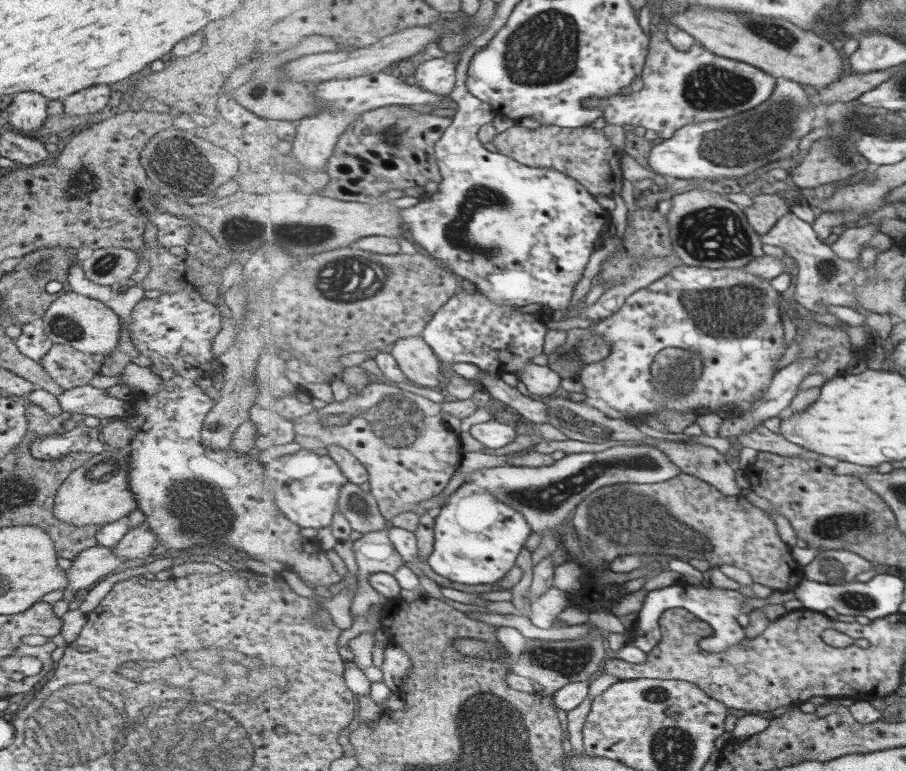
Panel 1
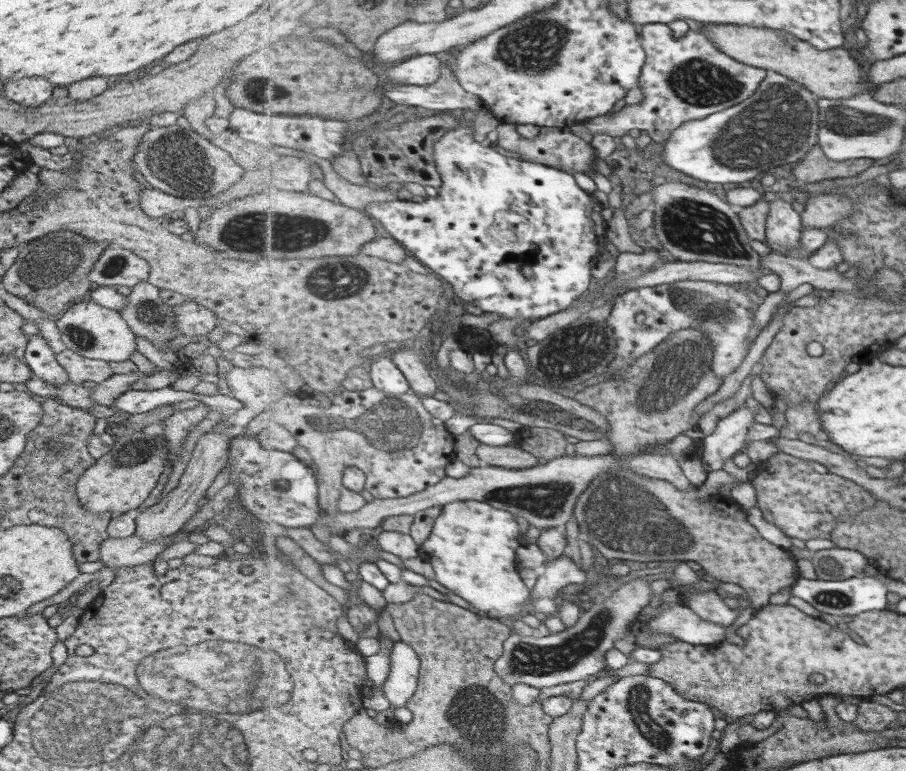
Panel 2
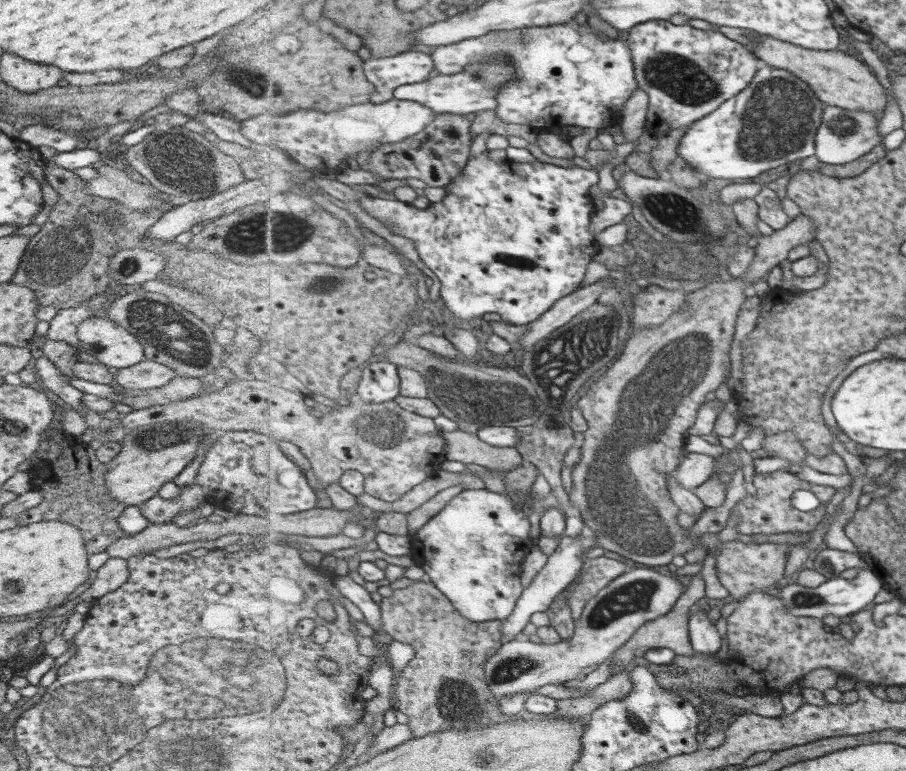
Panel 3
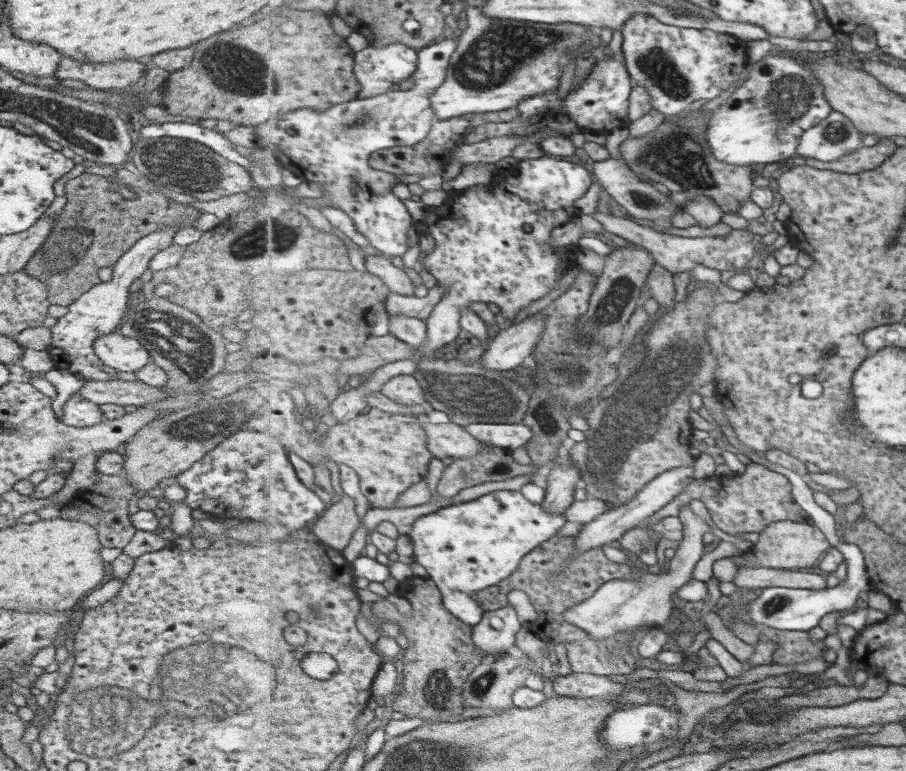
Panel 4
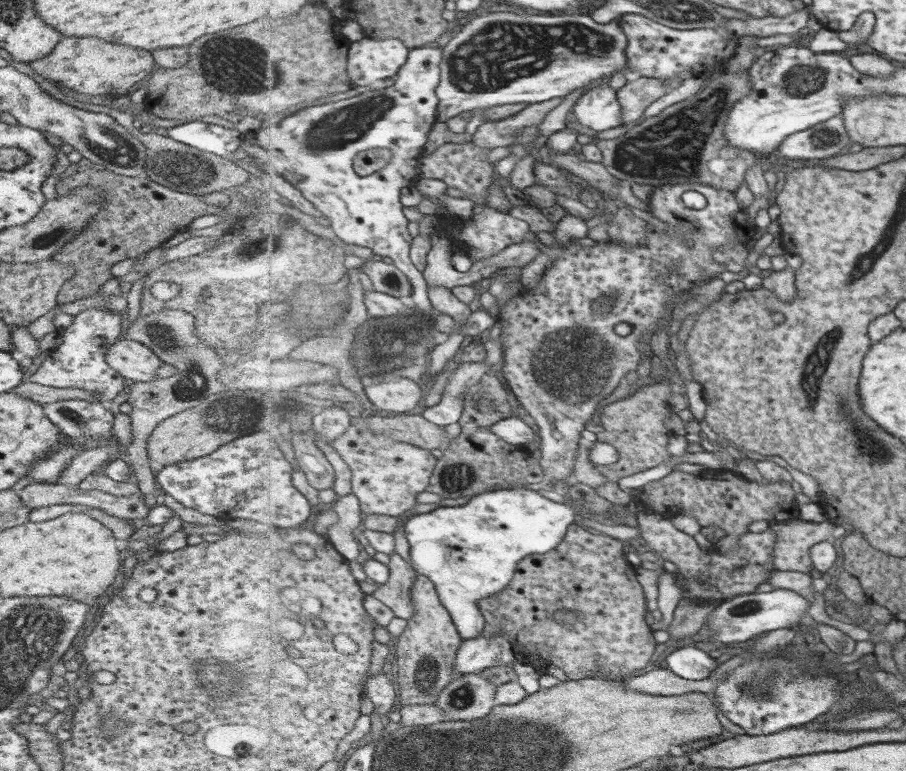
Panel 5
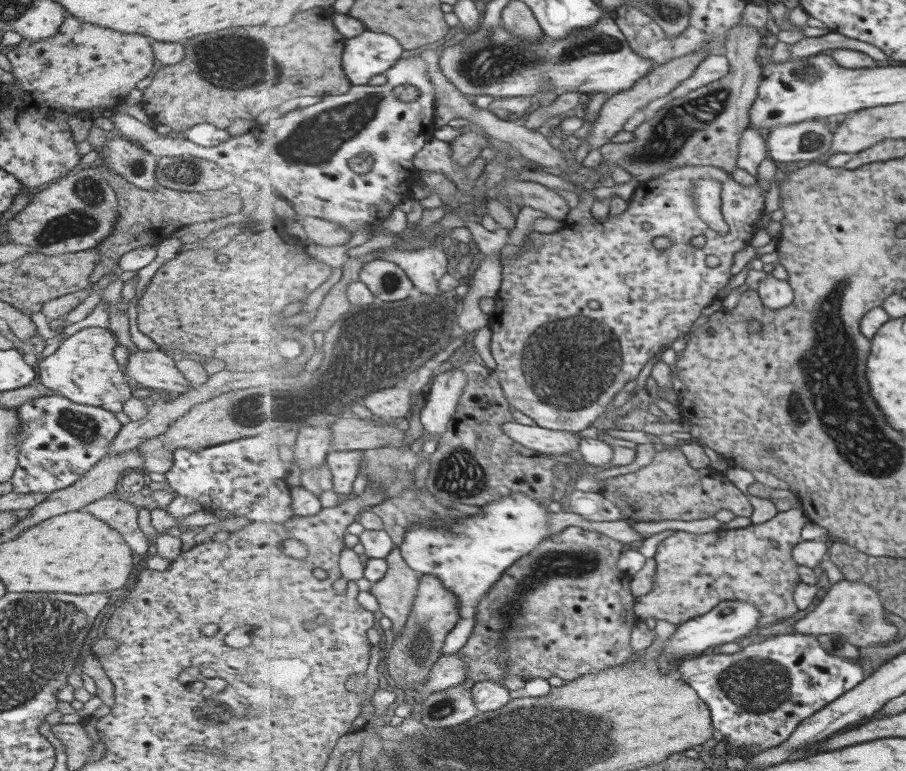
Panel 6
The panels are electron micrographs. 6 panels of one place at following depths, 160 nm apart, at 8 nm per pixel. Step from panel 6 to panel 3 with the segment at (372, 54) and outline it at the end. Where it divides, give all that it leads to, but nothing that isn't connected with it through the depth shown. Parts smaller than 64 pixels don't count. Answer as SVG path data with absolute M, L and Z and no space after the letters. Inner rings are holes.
M422 51L374 54L365 61L366 74L377 86L371 99L382 104L396 98L397 88L427 81L437 68L434 57Z

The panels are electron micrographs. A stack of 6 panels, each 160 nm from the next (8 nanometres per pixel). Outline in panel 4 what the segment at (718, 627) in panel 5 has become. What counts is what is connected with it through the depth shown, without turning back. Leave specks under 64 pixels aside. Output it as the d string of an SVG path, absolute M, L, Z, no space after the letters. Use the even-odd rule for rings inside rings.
M836 543L847 558L848 575L845 582L838 584L834 588L824 588L824 590L808 590L806 588L780 588L771 587L763 590L761 598L750 605L750 616L758 624L768 627L772 633L774 630L780 631L809 631L822 624L822 620L828 614L840 611L852 610L858 606L862 600L864 592L869 594L875 590L866 566L866 556L860 550L860 546L852 543Z

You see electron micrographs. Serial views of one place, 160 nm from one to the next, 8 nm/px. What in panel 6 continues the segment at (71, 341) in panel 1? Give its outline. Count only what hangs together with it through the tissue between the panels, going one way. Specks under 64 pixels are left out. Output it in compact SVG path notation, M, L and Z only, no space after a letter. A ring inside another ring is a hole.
M140 350L129 354L126 372L145 392L184 394L191 390L191 383L180 373L176 361L164 350Z

